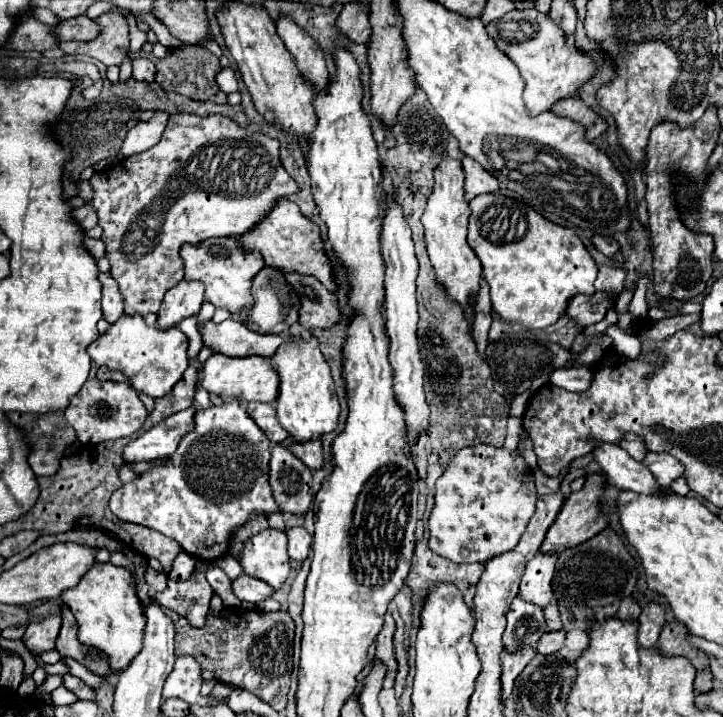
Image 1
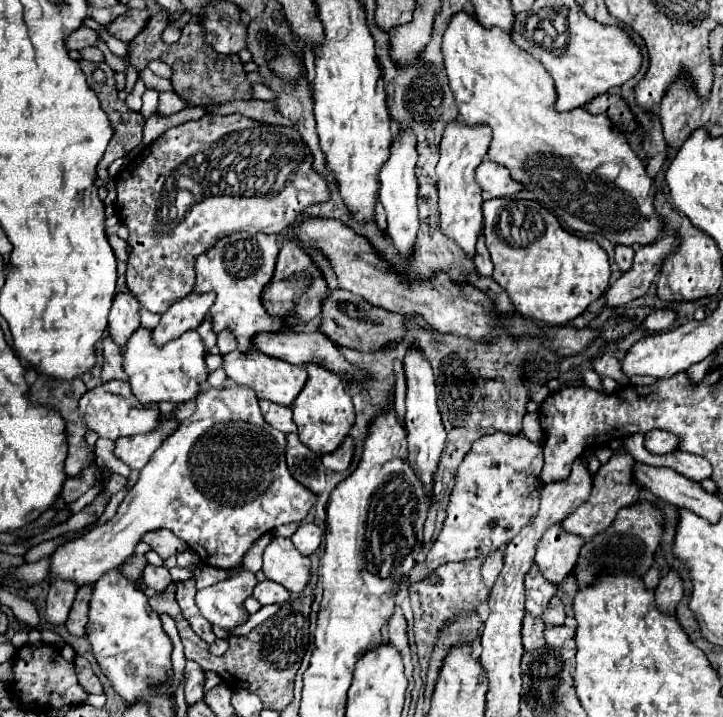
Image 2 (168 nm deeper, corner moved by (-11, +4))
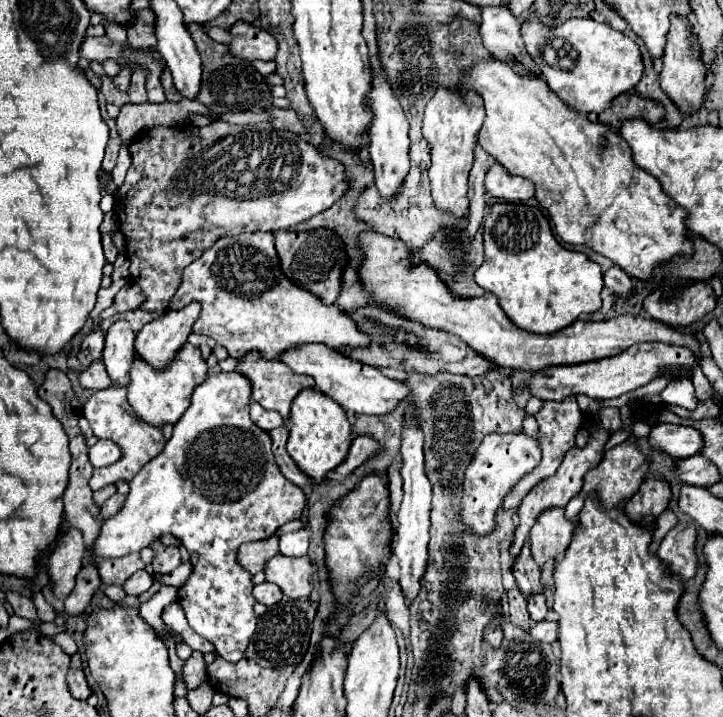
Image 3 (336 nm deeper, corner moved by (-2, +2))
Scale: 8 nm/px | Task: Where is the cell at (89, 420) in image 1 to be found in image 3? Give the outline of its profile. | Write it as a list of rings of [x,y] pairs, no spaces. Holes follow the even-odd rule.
[[[111,386],[107,390],[99,390],[95,392],[83,406],[81,414],[89,420],[91,424],[91,430],[97,438],[109,438],[113,440],[123,456],[119,462],[111,464],[107,467],[94,469],[91,480],[89,480],[89,488],[93,492],[97,492],[99,488],[107,486],[107,484],[115,484],[117,480],[131,480],[141,468],[143,464],[147,464],[151,458],[155,458],[163,446],[165,446],[165,436],[163,436],[163,430],[161,428],[155,428],[143,420],[139,420],[133,412],[133,408],[127,404],[127,398],[125,398],[127,390],[123,386]]]

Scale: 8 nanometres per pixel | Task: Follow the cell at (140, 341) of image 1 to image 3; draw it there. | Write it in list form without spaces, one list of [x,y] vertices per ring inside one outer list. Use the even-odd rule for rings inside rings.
[[[189,342],[183,344],[183,348],[175,354],[171,364],[167,364],[165,368],[153,368],[143,358],[135,356],[129,370],[127,400],[141,420],[155,426],[163,426],[167,422],[175,424],[183,416],[183,412],[189,408],[191,394],[195,386],[199,386],[205,380],[205,376],[207,376],[207,364],[201,358],[199,348],[195,348]]]

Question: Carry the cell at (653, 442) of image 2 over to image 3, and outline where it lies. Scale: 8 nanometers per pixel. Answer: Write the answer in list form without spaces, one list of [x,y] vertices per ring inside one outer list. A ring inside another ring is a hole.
[[[657,424],[649,434],[649,444],[673,458],[693,456],[703,448],[701,434],[695,428],[675,424]]]

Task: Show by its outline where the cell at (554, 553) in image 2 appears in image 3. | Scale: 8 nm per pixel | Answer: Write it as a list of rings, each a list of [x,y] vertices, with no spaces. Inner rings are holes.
[[[551,508],[543,512],[543,518],[537,520],[529,534],[533,560],[543,566],[563,556],[573,540],[573,532],[575,524],[563,516],[563,508]]]

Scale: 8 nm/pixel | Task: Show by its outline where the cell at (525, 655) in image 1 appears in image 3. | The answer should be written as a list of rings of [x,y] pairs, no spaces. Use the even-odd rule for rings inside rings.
[[[519,588],[507,590],[507,604],[509,604],[509,620],[513,626],[529,632],[533,622],[527,612],[527,600],[523,594],[519,594]]]

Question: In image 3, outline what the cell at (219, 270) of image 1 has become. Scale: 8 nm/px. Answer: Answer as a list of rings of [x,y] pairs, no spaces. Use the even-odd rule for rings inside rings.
[[[251,232],[251,234],[221,238],[209,250],[205,250],[201,258],[191,262],[183,270],[183,282],[175,292],[175,296],[171,298],[169,308],[179,310],[193,300],[201,304],[201,316],[193,324],[193,332],[211,336],[217,344],[227,348],[231,358],[241,358],[249,350],[257,350],[259,356],[265,358],[277,358],[283,350],[305,342],[323,342],[339,352],[345,346],[367,344],[367,334],[355,330],[355,324],[351,324],[351,318],[341,308],[325,306],[319,298],[315,298],[303,288],[293,286],[289,280],[283,278],[283,274],[279,274],[275,236],[271,232]]]

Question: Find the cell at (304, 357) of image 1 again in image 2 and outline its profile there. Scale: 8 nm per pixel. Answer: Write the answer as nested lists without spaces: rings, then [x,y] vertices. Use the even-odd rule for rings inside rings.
[[[308,364],[308,382],[298,394],[298,398],[292,404],[294,410],[294,422],[298,426],[298,436],[314,454],[324,456],[336,450],[340,442],[348,436],[352,424],[354,424],[354,406],[352,398],[344,390],[344,382],[340,376],[328,372],[326,368],[320,368],[318,364]]]

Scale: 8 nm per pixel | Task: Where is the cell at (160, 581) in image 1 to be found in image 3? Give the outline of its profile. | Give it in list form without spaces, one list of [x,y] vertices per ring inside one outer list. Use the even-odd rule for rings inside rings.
[[[139,570],[139,572],[135,572],[135,576],[131,576],[131,578],[127,580],[127,584],[123,584],[123,590],[125,590],[127,594],[139,596],[139,594],[147,592],[147,590],[151,588],[151,584],[153,584],[151,574],[149,574],[147,570]]]

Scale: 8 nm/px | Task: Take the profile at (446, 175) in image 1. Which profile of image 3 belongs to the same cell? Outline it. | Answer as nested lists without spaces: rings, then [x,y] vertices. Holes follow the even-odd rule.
[[[439,88],[439,92],[429,100],[423,118],[423,136],[431,144],[431,194],[435,208],[447,212],[455,218],[465,218],[469,210],[467,200],[467,176],[475,160],[475,142],[483,126],[485,112],[479,104],[479,96],[467,94],[465,100],[457,90]]]

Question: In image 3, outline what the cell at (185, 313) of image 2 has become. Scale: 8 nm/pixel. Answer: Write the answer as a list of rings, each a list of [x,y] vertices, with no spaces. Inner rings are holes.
[[[191,302],[181,310],[167,310],[157,320],[143,326],[135,338],[137,354],[153,368],[163,368],[175,358],[175,350],[187,342],[193,322],[199,318],[201,304]]]

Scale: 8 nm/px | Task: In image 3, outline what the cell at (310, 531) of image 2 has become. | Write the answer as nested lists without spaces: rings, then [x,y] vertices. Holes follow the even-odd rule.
[[[305,528],[289,534],[281,534],[279,538],[279,550],[287,556],[305,556],[307,546],[309,546],[309,532]]]

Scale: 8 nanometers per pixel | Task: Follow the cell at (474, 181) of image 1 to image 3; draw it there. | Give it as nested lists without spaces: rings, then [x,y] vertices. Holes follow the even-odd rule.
[[[493,164],[485,174],[485,192],[495,198],[503,198],[507,202],[527,200],[533,196],[531,182],[521,176],[509,174],[501,164]]]

